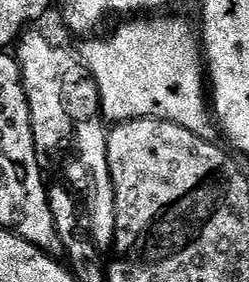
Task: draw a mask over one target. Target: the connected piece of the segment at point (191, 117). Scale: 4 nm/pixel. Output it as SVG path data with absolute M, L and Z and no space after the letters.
M170 16L167 20L154 19L158 18L127 19L130 21L120 25L114 36L106 36L103 40L87 39L90 41L80 51L80 59L98 87L101 115L110 122L167 120L184 126L184 130L192 130L192 134L202 136L205 140L214 140L216 124L208 103L208 84L204 79L204 53L199 29L195 25L193 28L182 16Z

